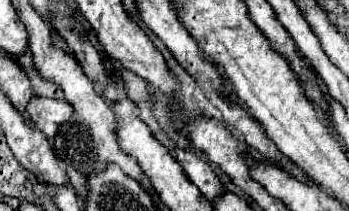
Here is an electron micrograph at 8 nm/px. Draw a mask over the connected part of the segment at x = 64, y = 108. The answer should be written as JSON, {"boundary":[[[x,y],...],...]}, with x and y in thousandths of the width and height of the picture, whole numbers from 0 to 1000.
{"boundary":[[[103,455],[80,493],[80,531],[92,540],[92,569],[103,597],[132,635],[143,692],[155,692],[155,645],[166,635],[172,597],[201,578],[212,550],[206,502],[189,474],[155,474],[155,464],[120,464]]]}

